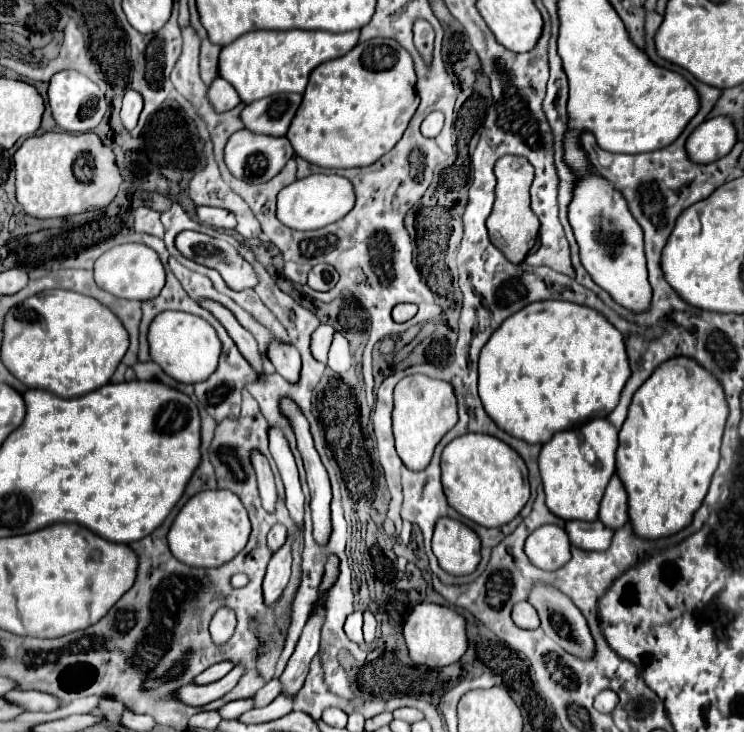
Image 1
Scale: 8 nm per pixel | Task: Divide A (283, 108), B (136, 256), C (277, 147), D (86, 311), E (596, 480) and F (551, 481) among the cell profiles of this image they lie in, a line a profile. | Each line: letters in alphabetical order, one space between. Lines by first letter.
A
B
C
D
E F

